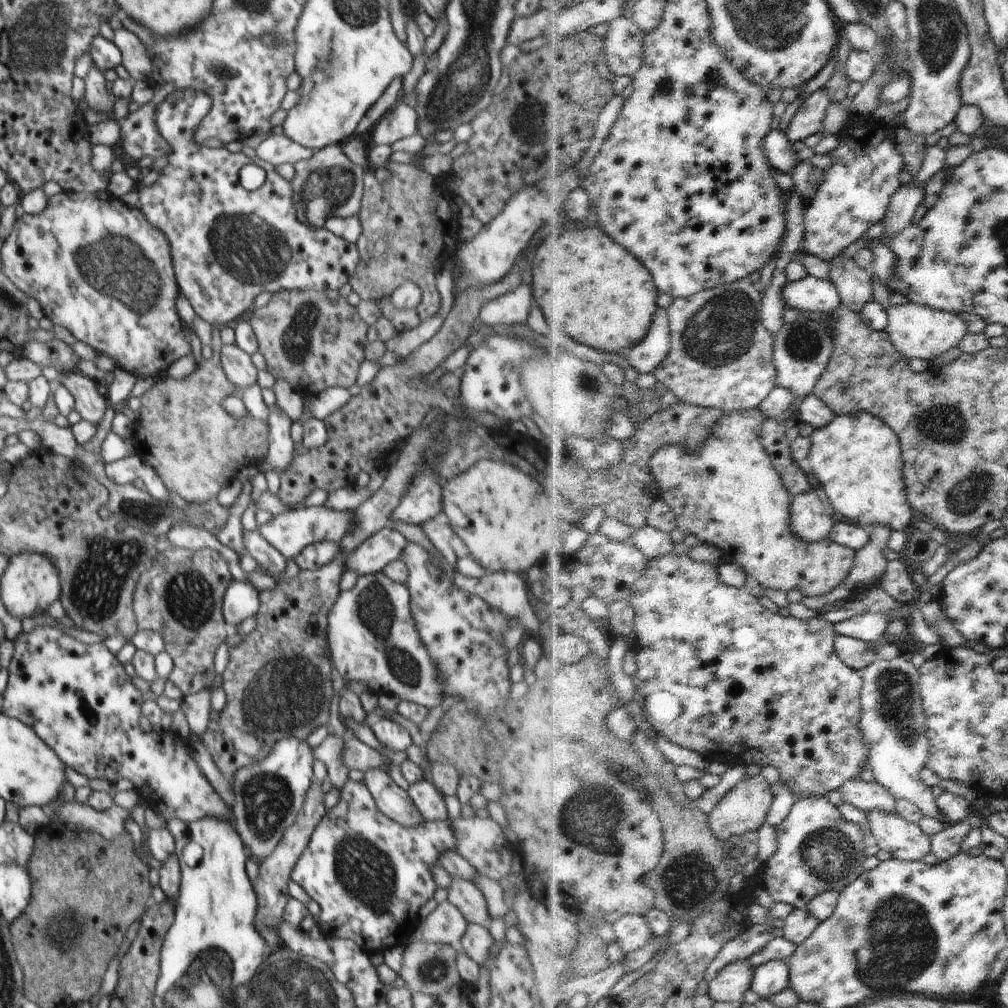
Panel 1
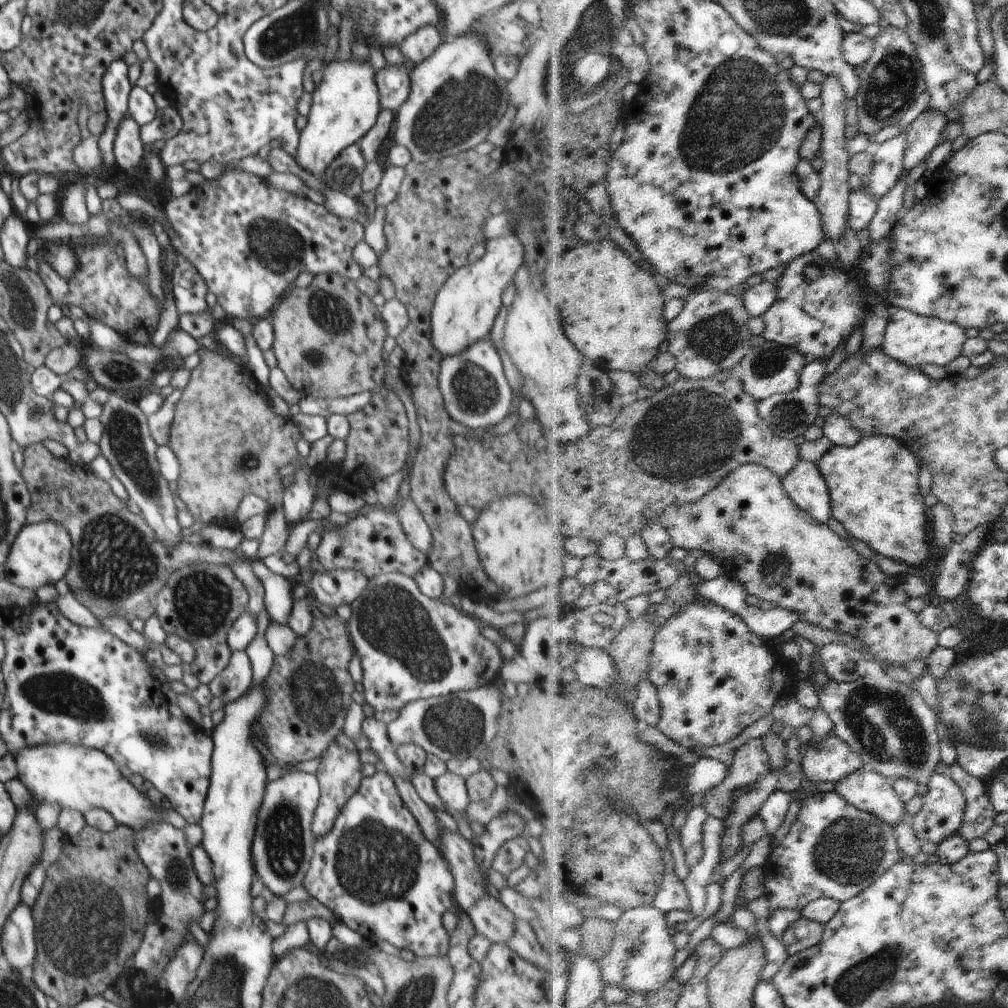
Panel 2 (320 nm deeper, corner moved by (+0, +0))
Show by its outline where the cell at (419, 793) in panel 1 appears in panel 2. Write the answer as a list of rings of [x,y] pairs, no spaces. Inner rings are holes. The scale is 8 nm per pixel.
[[[447,771],[442,776],[438,776],[433,780],[436,794],[440,796],[440,800],[444,802],[446,812],[454,818],[457,823],[459,834],[465,840],[474,840],[472,830],[469,826],[464,812],[469,804],[469,796],[466,792],[466,784],[464,778],[452,774]]]

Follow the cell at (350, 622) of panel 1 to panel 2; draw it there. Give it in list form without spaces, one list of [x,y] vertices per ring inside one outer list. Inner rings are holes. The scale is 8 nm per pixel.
[[[401,573],[380,574],[375,578],[370,578],[366,589],[363,594],[360,594],[356,601],[351,603],[352,616],[347,622],[349,634],[354,644],[356,653],[360,658],[360,664],[362,665],[362,684],[364,685],[364,693],[359,697],[362,702],[366,702],[370,707],[374,709],[377,715],[390,710],[399,712],[404,706],[408,705],[408,702],[413,702],[419,699],[430,699],[433,697],[440,697],[446,694],[455,694],[456,692],[466,691],[469,689],[476,689],[490,685],[496,681],[501,670],[503,658],[496,643],[491,642],[488,638],[482,635],[483,623],[472,616],[468,616],[464,611],[458,611],[450,602],[444,599],[431,600],[428,596],[425,596],[420,592],[416,582],[410,576],[406,576]]]

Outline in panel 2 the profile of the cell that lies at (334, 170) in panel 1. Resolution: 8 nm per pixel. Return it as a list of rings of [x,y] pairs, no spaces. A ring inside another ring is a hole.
[[[360,146],[344,148],[328,164],[321,179],[331,190],[344,192],[347,196],[356,197],[361,194],[361,177],[366,161],[361,154]]]

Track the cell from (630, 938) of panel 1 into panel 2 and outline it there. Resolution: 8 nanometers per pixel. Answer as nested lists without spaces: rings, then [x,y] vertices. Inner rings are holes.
[[[648,905],[626,911],[617,922],[612,952],[599,962],[606,983],[625,989],[634,1000],[642,1000],[652,992],[664,990],[675,978],[678,948],[668,926],[668,914],[659,907]]]

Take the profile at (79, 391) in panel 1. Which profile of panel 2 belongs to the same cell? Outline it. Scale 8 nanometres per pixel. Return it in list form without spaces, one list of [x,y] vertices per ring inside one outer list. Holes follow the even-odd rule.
[[[110,391],[108,400],[102,404],[102,412],[99,417],[102,426],[104,426],[104,433],[102,434],[99,448],[102,456],[105,460],[108,460],[111,468],[113,469],[114,475],[118,477],[118,480],[126,488],[128,492],[129,501],[134,502],[140,508],[141,516],[146,520],[146,523],[156,534],[156,540],[162,542],[166,548],[172,550],[180,544],[180,542],[186,542],[182,538],[182,527],[178,522],[178,509],[176,507],[175,498],[176,494],[172,494],[170,488],[168,488],[168,481],[161,476],[158,460],[156,459],[156,450],[158,446],[156,442],[152,440],[152,436],[149,433],[149,426],[147,424],[147,418],[140,411],[140,408],[136,403],[128,402],[124,400],[121,394]]]

